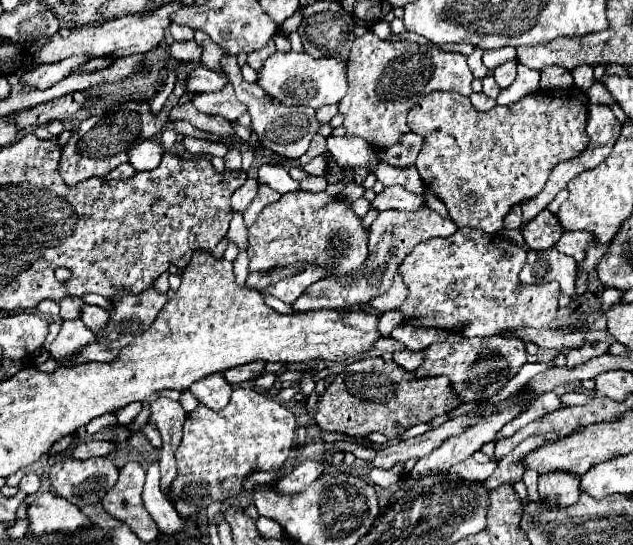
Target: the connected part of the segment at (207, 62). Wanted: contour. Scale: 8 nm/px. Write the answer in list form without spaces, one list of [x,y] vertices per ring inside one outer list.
[[[195,32],[195,40],[197,44],[203,48],[203,56],[201,56],[201,66],[211,68],[213,72],[219,72],[219,76],[225,76],[221,70],[221,58],[223,58],[223,50],[219,46],[215,46],[211,40],[207,40],[207,36],[203,32]]]

